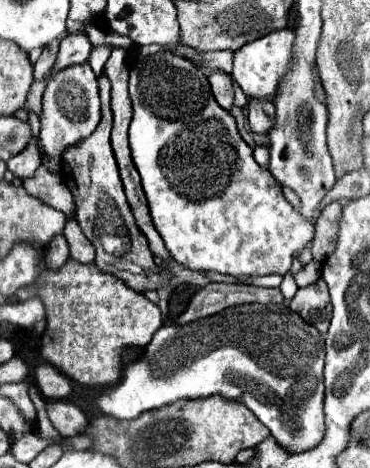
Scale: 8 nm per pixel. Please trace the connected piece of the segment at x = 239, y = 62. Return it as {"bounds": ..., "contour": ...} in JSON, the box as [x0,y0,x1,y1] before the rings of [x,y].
{"bounds":[233,27,295,101],"contour":[[[285,27],[285,29],[273,31],[261,39],[257,39],[257,41],[251,41],[251,43],[243,45],[239,51],[235,51],[233,77],[241,85],[245,95],[269,99],[269,101],[275,97],[275,89],[277,89],[285,69],[287,69],[287,59],[291,59],[293,39],[295,39],[295,33],[289,27]]]}

